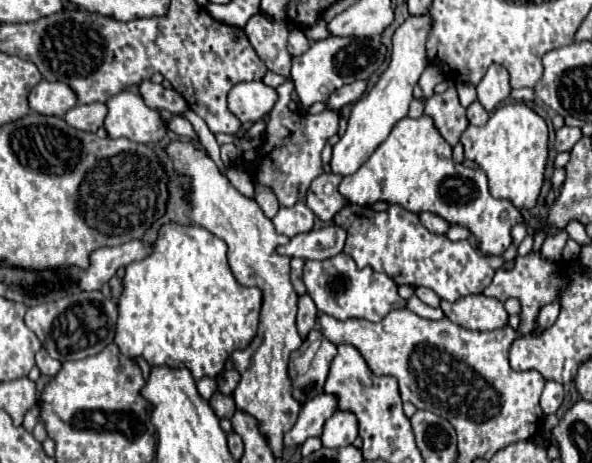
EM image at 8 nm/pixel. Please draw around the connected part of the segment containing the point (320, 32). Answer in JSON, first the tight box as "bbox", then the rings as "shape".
{"bbox":[303,18,331,40],"shape":[[[319,18],[313,26],[309,26],[309,28],[303,28],[303,32],[305,32],[305,36],[309,38],[309,40],[323,40],[323,38],[329,38],[331,34],[327,32],[327,28],[325,28],[325,20],[323,18]]]}

